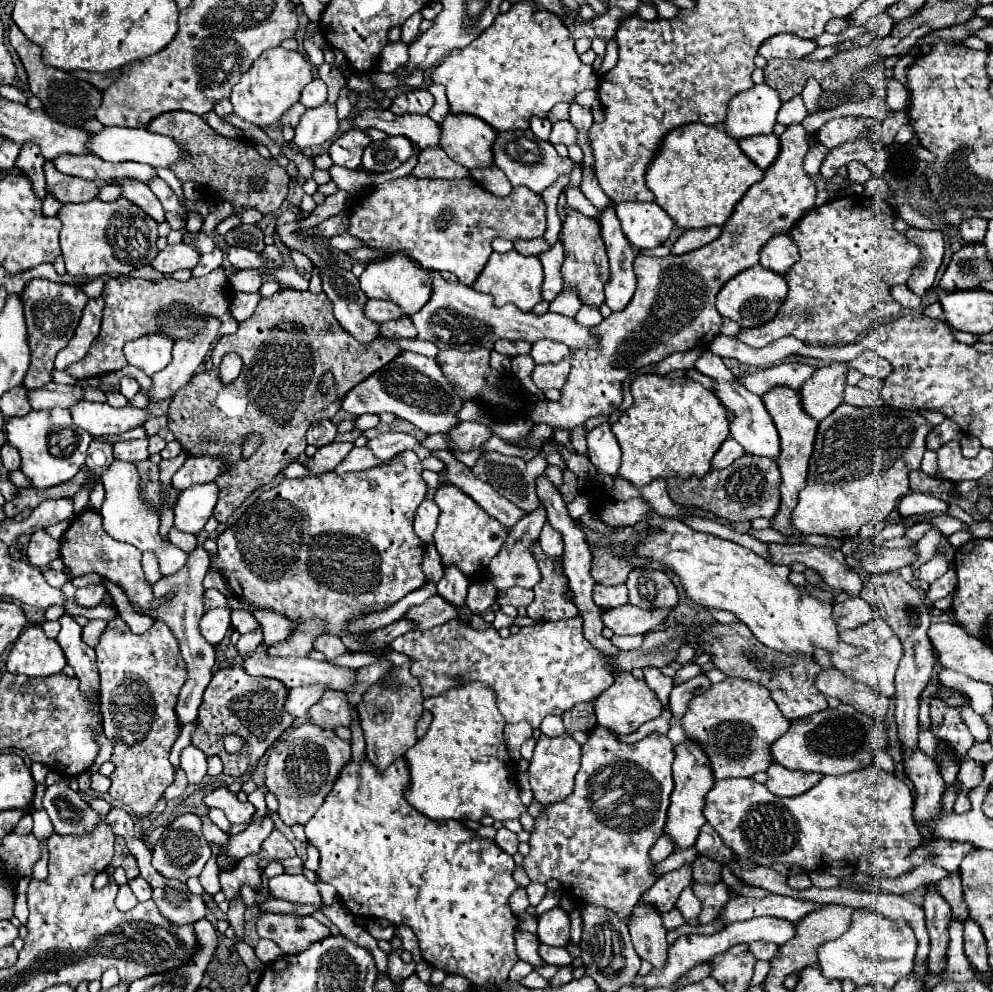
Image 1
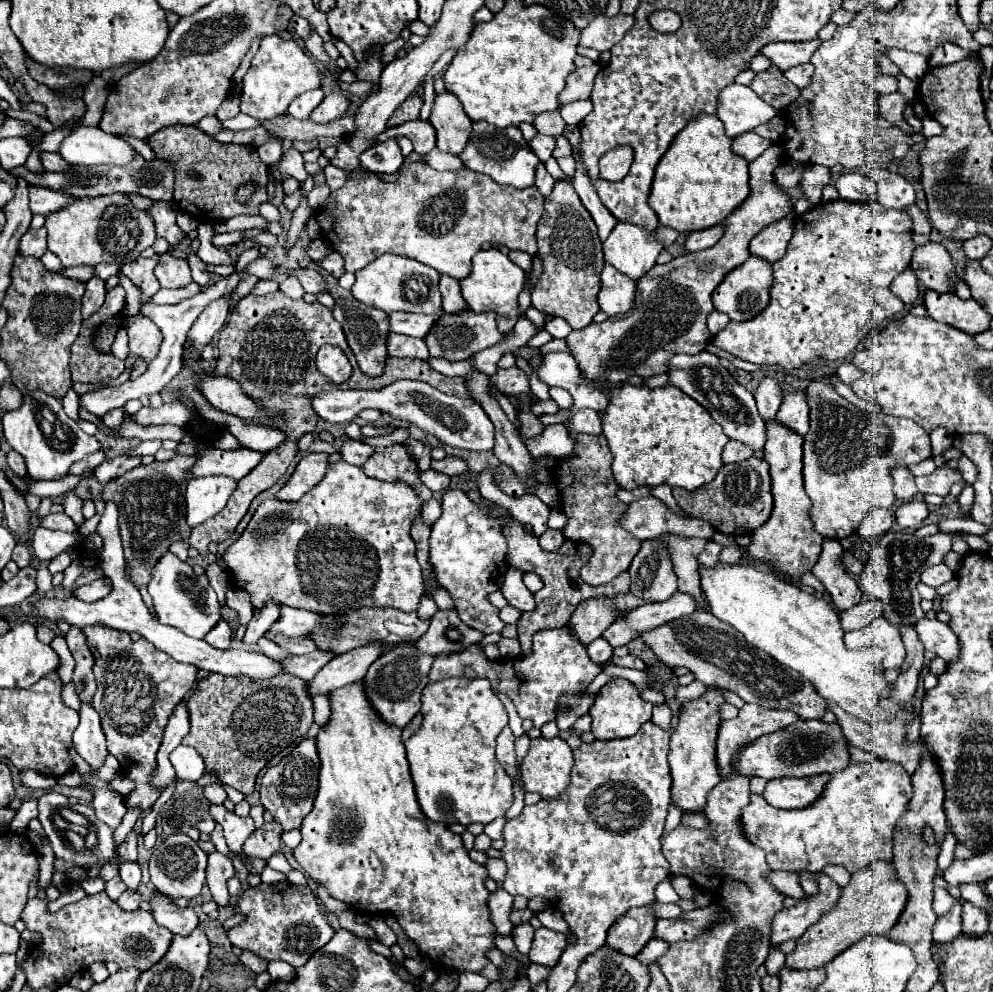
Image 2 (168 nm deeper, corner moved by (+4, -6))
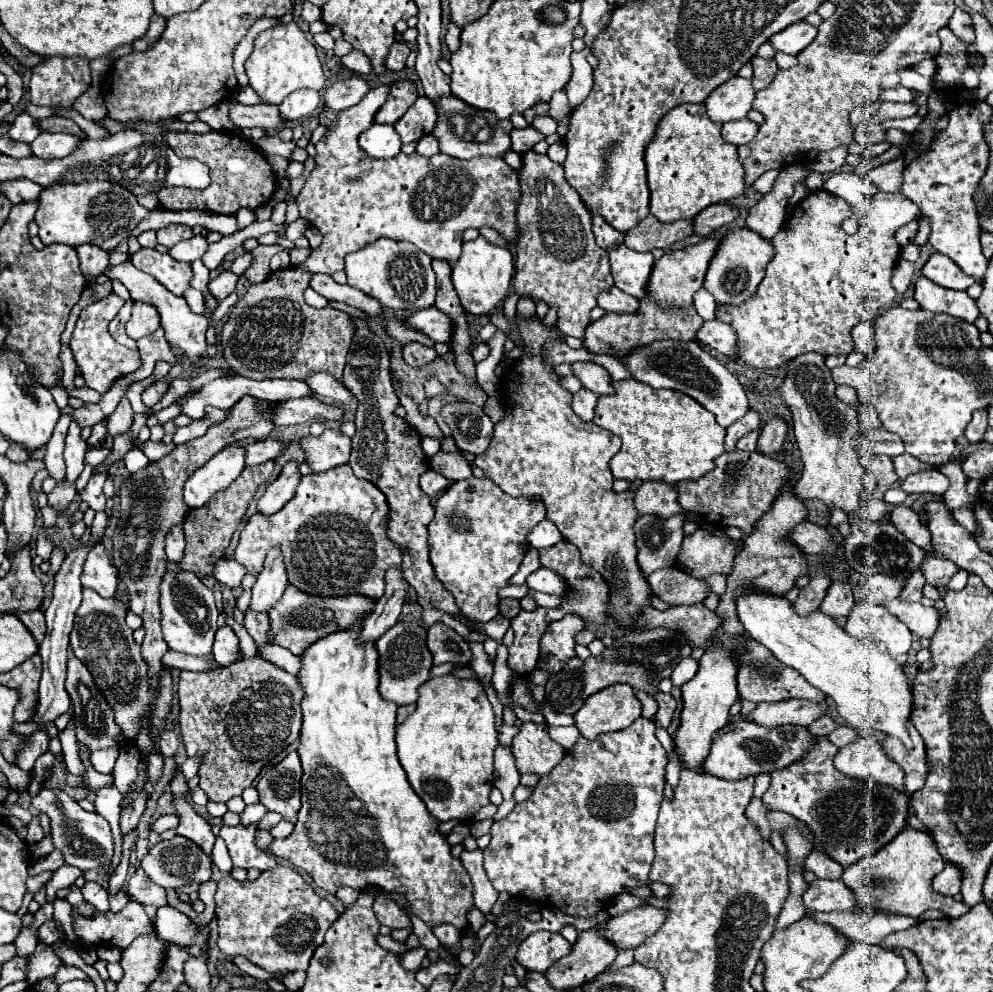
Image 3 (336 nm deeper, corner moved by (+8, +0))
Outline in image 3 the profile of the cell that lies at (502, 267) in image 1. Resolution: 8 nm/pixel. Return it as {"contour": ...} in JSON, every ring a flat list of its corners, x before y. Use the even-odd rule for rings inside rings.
{"contour":[[481,235,473,241,465,241,459,259,451,265,451,279,455,291,459,295,463,309,471,315,487,315,493,309,497,309,509,293,511,277,513,277,513,255,509,253,509,249,493,245]]}

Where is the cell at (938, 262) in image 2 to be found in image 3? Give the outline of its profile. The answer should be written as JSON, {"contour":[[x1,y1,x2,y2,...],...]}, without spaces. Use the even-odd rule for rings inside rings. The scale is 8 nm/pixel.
{"contour":[[933,253,929,257,929,261,923,267,923,275,937,285,943,285,947,289,959,289,959,291,965,291,977,281,977,279,971,279,971,275,963,275,963,271,959,271,959,267,951,263,951,259,939,253]]}

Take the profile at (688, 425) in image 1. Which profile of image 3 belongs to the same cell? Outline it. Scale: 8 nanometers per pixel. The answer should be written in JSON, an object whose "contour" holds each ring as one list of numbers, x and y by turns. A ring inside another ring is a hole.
{"contour":[[635,379,613,381,615,393,601,395,595,407,595,423,621,437,621,451,609,461,615,479,655,479,679,483,699,479,715,467,715,459,725,453,725,429,715,423,703,405,671,389,653,389]]}

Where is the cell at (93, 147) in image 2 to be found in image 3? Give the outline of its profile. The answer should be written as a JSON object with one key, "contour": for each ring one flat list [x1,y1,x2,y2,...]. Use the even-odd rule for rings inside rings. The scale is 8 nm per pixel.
{"contour":[[41,133,33,143,29,143,31,153,43,159,55,159,69,155,83,139,69,133]]}

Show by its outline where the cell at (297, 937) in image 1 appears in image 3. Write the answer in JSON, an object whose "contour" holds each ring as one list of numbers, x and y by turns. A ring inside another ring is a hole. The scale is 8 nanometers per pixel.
{"contour":[[287,865,263,871,255,881,235,881,223,875,215,893,219,925,217,947,225,957,243,955,269,973,305,971,325,931,339,917,337,909]]}

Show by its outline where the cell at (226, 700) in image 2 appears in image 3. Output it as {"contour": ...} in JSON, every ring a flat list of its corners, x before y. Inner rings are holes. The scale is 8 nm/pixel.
{"contour":[[261,657,241,659,231,667,217,667,209,673,191,673,181,671,179,687,179,725,183,745,187,755,195,755,197,751,205,751,207,757,199,769,199,787,207,793,209,801,227,803,231,797,241,795,253,779,261,773,261,769,275,759,281,751,293,745,299,739,301,731,301,699,303,691,295,679,287,671,279,669,273,663,267,663]]}

